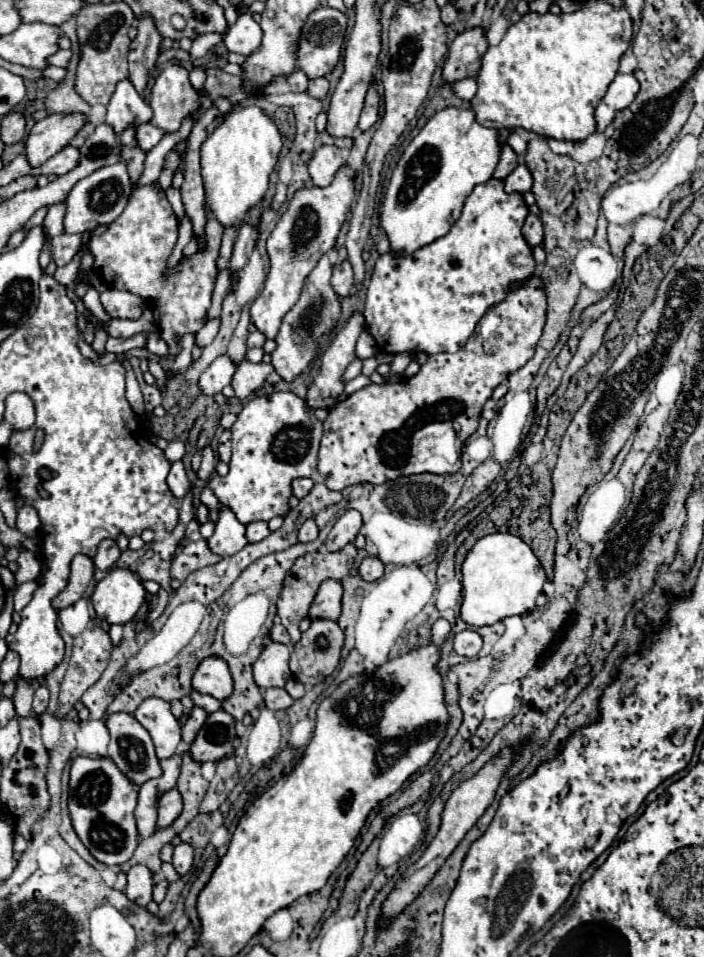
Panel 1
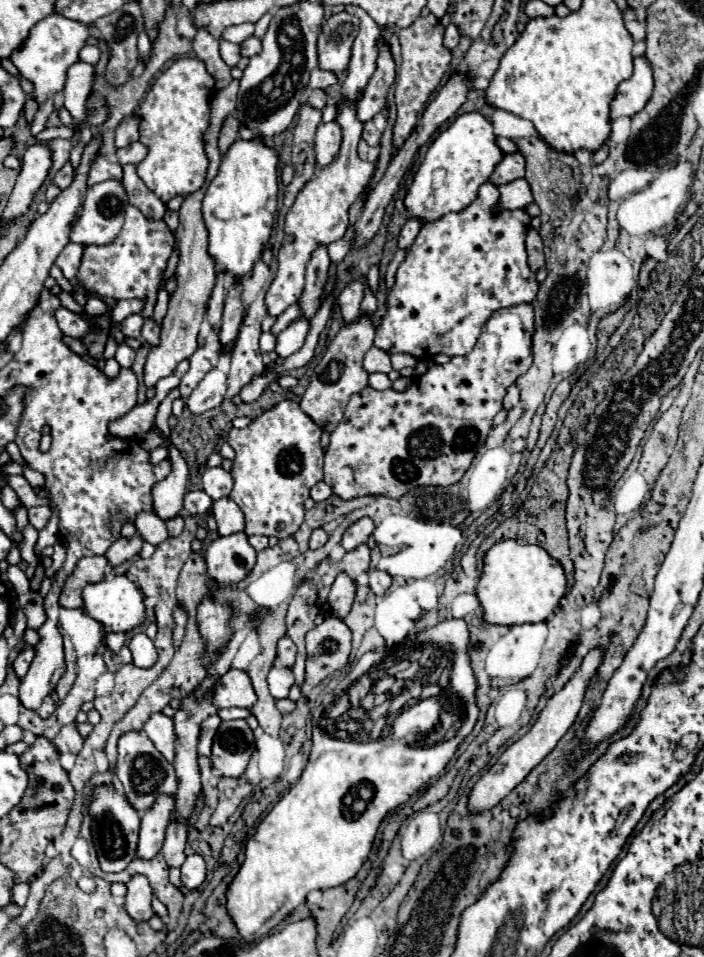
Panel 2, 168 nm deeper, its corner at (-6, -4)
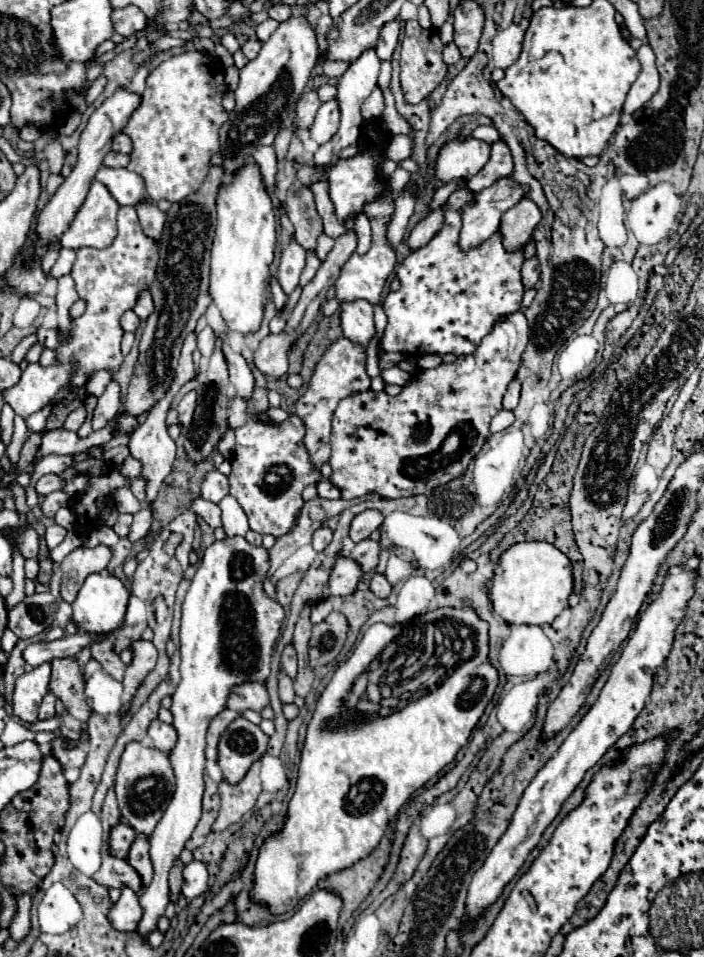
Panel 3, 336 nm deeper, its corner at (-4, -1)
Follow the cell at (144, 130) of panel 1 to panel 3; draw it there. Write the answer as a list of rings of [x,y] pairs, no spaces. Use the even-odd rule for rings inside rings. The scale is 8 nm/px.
[[[110,151],[104,157],[104,167],[126,167],[128,163],[130,163],[130,155],[122,155],[122,153]]]

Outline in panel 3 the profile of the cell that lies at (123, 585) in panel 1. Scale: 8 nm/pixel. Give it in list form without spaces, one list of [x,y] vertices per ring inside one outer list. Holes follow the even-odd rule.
[[[94,573],[84,581],[82,589],[78,591],[76,601],[72,603],[72,621],[76,623],[76,627],[80,631],[98,633],[98,635],[112,633],[124,623],[128,597],[130,597],[130,593],[118,577],[114,577],[110,573]]]

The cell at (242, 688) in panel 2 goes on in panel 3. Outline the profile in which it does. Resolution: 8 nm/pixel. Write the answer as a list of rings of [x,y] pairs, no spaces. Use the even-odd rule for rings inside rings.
[[[264,683],[238,685],[228,699],[228,709],[234,709],[234,711],[246,711],[246,709],[262,711],[268,705],[270,705],[270,697]]]

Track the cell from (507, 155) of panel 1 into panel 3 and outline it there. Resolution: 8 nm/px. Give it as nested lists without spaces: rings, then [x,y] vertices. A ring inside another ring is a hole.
[[[496,141],[492,143],[492,155],[490,161],[468,181],[468,189],[470,191],[482,191],[484,187],[490,187],[496,179],[500,177],[508,177],[512,173],[512,155],[510,149],[504,141]]]

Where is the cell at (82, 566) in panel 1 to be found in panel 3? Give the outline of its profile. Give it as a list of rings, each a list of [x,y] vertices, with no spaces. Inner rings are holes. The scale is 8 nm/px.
[[[96,545],[96,547],[78,547],[74,549],[62,563],[62,587],[60,595],[64,601],[72,603],[76,599],[78,589],[82,587],[84,579],[92,573],[100,573],[106,569],[108,561],[112,557],[112,551],[106,545]]]

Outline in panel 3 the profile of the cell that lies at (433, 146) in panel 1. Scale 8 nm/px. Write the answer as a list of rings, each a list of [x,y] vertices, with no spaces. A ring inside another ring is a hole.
[[[468,137],[466,141],[450,141],[440,149],[436,175],[442,183],[452,179],[474,177],[490,159],[490,143]]]

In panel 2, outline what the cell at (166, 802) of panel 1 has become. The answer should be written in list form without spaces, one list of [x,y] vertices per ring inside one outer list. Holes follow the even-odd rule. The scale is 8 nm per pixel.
[[[170,820],[168,828],[166,828],[166,840],[162,846],[168,866],[178,866],[178,868],[182,866],[182,862],[186,858],[186,854],[184,854],[186,836],[188,836],[188,826],[180,824],[180,820]]]

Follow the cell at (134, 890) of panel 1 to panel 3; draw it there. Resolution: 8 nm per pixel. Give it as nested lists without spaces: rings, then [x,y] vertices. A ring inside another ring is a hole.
[[[124,887],[120,899],[112,905],[112,909],[108,911],[108,921],[116,931],[136,931],[138,921],[142,919],[142,907],[138,903],[138,895]]]

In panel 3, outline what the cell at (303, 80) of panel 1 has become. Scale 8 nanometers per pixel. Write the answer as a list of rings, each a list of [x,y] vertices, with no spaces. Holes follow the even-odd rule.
[[[326,61],[322,65],[322,73],[328,77],[342,77],[342,73],[350,67],[350,63],[346,61]]]

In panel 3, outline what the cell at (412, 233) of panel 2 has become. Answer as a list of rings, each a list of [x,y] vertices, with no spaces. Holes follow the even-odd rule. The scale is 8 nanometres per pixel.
[[[448,181],[446,185],[442,185],[442,187],[434,193],[430,207],[432,207],[432,209],[438,209],[442,203],[446,203],[446,199],[448,199],[454,191],[464,189],[464,187],[466,187],[466,181]]]

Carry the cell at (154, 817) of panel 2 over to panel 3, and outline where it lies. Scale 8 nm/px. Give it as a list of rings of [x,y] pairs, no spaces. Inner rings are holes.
[[[138,835],[136,841],[130,847],[128,863],[136,869],[136,873],[142,877],[142,887],[150,885],[152,879],[152,863],[148,857],[148,839],[144,835]]]

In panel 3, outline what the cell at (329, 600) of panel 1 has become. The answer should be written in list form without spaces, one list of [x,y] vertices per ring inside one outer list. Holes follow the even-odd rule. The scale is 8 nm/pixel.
[[[340,555],[336,559],[336,563],[334,563],[328,589],[336,597],[348,597],[348,595],[352,595],[356,591],[356,585],[358,585],[362,575],[364,575],[364,571],[358,565],[358,561]]]

